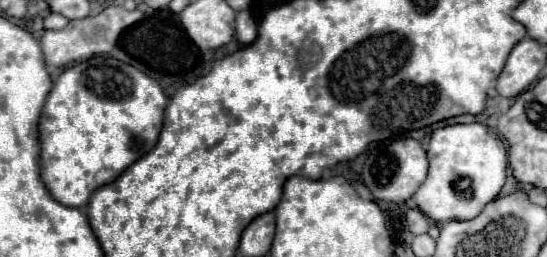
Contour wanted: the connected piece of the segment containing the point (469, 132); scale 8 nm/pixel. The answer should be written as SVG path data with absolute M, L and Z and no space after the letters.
M453 124L431 134L429 148L429 176L415 192L413 200L425 216L435 222L471 220L497 198L505 184L507 150L499 134L485 124Z

